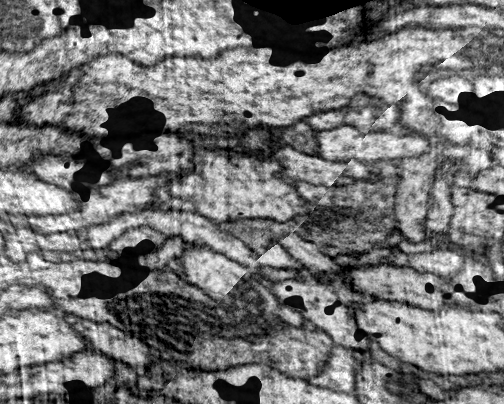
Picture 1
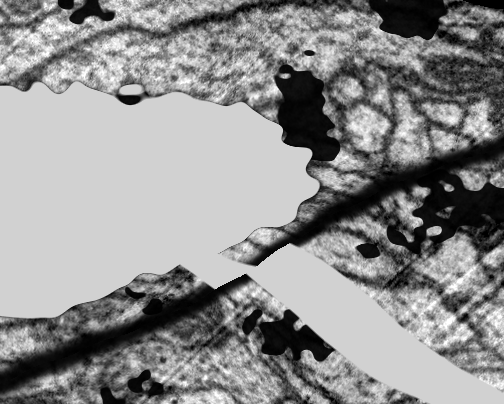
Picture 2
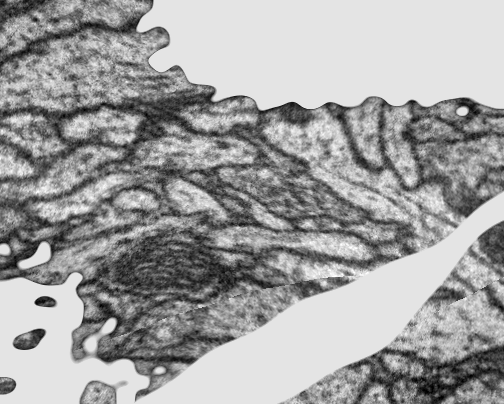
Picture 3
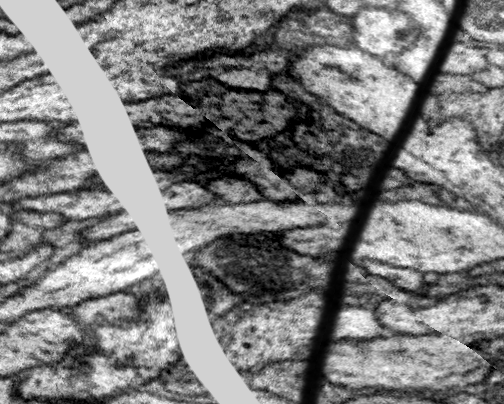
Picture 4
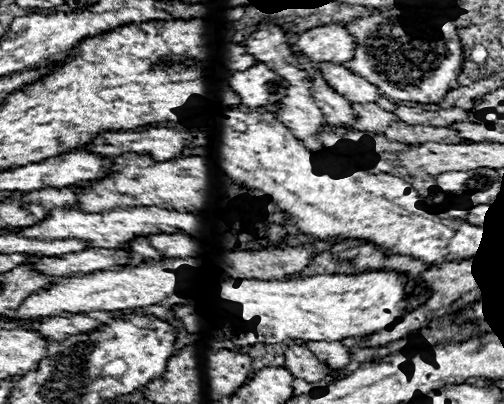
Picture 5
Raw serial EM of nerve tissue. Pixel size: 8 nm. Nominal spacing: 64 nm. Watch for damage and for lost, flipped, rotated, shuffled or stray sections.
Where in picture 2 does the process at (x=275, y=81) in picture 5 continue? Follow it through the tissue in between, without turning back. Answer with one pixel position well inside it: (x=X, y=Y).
(x=368, y=129)

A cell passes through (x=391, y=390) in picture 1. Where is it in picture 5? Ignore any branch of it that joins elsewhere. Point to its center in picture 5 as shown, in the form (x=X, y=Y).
(x=299, y=362)

